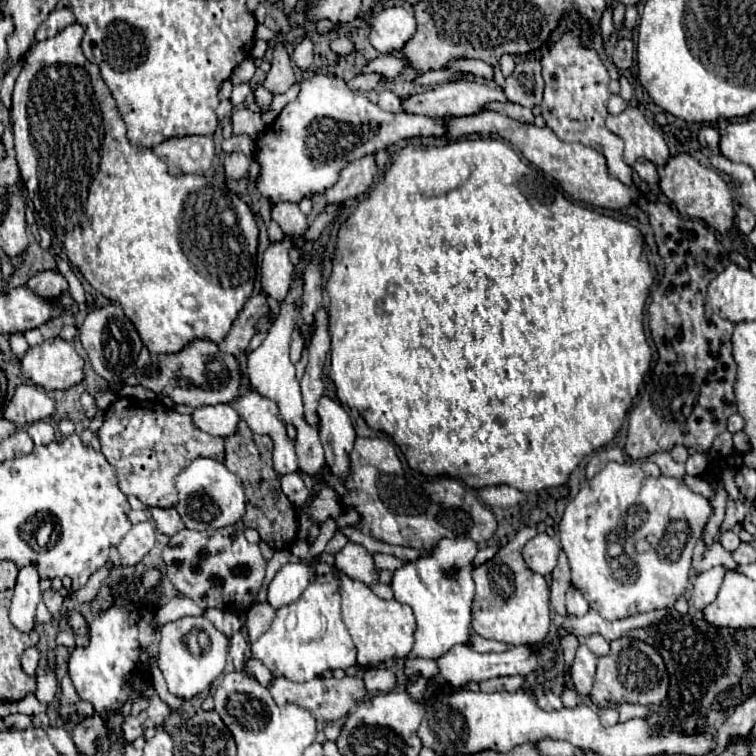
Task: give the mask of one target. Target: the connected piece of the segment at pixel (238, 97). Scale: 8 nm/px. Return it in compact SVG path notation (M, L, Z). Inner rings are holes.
M237 84L235 88L233 88L233 94L231 94L231 104L235 106L235 104L241 104L245 98L247 98L247 94L251 92L251 88L249 88L249 84Z

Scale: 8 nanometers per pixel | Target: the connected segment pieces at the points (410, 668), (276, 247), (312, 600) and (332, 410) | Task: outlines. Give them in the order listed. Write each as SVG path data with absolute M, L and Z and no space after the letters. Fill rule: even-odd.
M405 658L403 664L403 672L407 678L413 676L421 676L421 678L431 678L433 674L437 674L437 662L435 660L423 660L423 658Z
M285 234L281 242L271 242L263 252L261 290L275 298L277 302L283 302L291 284L293 274L293 264L289 260L291 248L295 248L295 238Z
M333 574L317 576L297 602L279 608L271 628L251 644L251 652L271 670L273 676L287 676L293 682L307 682L321 676L325 670L345 670L353 666L357 650L341 618L337 578Z
M327 396L319 398L317 418L325 462L335 476L345 476L349 472L349 452L353 450L353 442L357 438L353 424L343 406Z

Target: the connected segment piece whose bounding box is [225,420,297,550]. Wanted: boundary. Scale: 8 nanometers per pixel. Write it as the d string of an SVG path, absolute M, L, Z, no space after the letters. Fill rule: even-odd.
M241 420L239 428L233 436L225 438L225 466L237 474L245 488L245 518L241 518L245 528L253 528L259 532L261 540L265 540L273 550L287 550L291 548L293 540L297 538L297 514L289 500L285 500L279 484L279 474L273 470L273 440L269 436L253 434L247 424Z

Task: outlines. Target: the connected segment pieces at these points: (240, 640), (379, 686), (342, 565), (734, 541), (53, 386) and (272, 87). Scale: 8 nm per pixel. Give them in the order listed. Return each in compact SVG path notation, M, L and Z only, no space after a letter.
M237 632L237 634L231 638L231 642L229 642L229 656L231 656L237 672L245 672L245 660L243 660L245 648L247 648L247 640L243 638L241 632Z
M381 668L381 670L367 670L365 674L365 682L369 692L391 692L393 688L399 686L399 678L395 672Z
M345 544L337 554L335 554L335 566L345 572L353 580L365 582L379 598L391 600L393 590L387 584L381 584L377 580L377 568L373 564L373 556L359 544Z
M725 530L725 532L721 534L721 546L723 546L725 550L733 552L733 550L737 550L739 544L741 544L741 540L739 540L739 536L737 536L733 530Z
M63 338L43 340L19 360L21 372L45 390L69 390L83 380L83 360Z
M275 42L273 44L271 70L267 72L267 78L265 78L263 86L271 94L283 94L293 84L295 84L295 72L293 72L293 66L291 66L291 58L287 54L287 48L285 48L283 42Z

